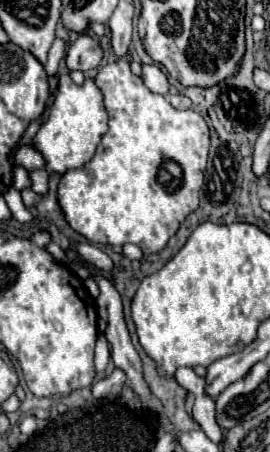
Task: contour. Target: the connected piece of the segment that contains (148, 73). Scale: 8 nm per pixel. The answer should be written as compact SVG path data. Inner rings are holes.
M142 66L142 82L146 84L146 88L150 88L152 92L156 92L156 94L162 94L162 96L168 96L168 88L170 88L170 84L168 84L168 78L166 78L166 74L158 68L158 66Z

